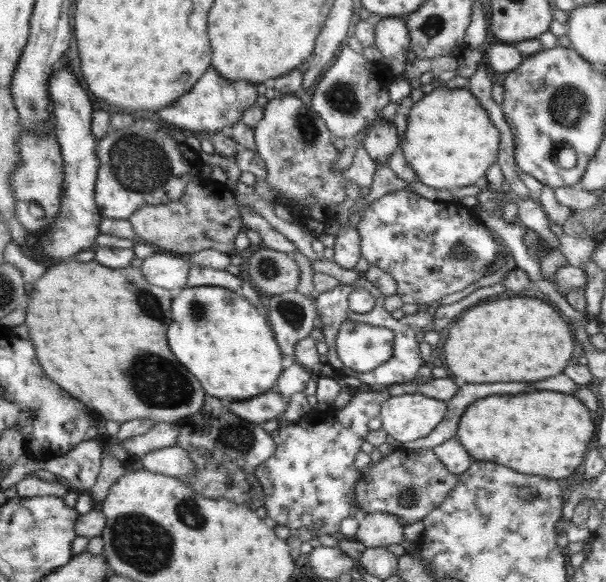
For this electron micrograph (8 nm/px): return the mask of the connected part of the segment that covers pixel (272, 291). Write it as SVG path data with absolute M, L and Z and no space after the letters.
M261 245L253 250L243 273L268 296L296 290L300 282L298 263L291 255Z

